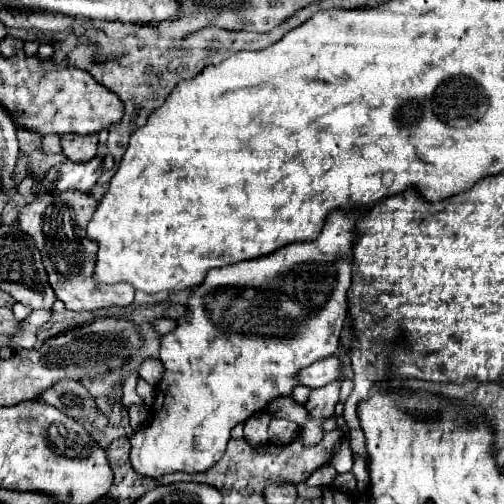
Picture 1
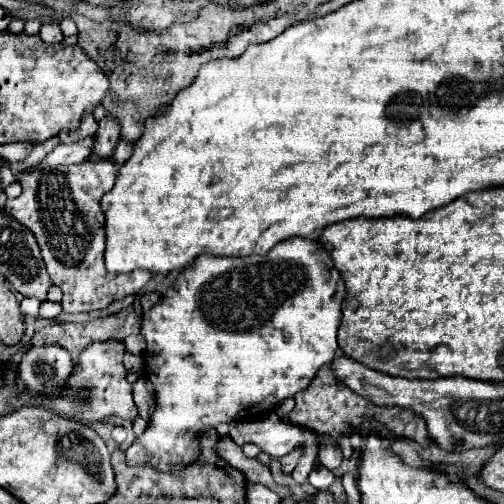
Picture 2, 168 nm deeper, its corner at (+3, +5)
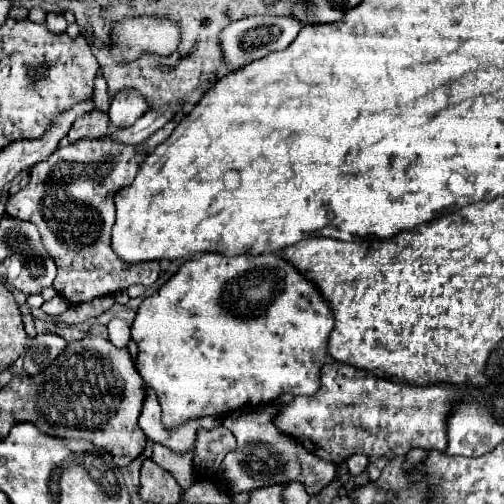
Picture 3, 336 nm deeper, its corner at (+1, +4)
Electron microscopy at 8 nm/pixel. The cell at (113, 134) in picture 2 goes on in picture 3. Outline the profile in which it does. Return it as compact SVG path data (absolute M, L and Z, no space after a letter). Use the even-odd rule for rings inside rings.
M122 90L114 96L110 110L108 110L108 118L112 124L116 124L120 128L128 128L146 110L148 110L146 100L142 100L142 96L138 96L138 92Z

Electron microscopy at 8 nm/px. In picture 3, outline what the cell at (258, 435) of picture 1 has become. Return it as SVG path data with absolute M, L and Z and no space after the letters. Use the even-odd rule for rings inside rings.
M276 406L266 408L248 408L234 412L234 436L238 440L238 448L228 456L228 478L222 480L230 492L242 490L256 490L266 484L288 484L298 480L306 486L310 496L316 496L318 490L330 484L336 476L336 464L326 464L326 460L318 460L318 456L310 456L304 448L296 446L292 440L284 438L284 434L274 426L272 418L276 414Z

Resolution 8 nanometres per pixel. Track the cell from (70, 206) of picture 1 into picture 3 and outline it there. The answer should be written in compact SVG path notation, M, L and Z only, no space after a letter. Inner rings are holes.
M106 138L78 140L74 144L60 146L54 154L48 156L48 160L36 164L30 170L28 184L18 194L10 196L6 202L8 216L14 216L18 220L28 220L28 222L34 222L38 226L44 248L58 266L54 288L70 304L92 302L94 298L126 290L132 284L150 286L156 282L156 278L160 274L158 264L122 264L122 260L118 260L118 256L114 256L114 252L110 248L110 232L114 226L114 200L112 200L112 196L114 196L116 188L132 184L132 180L138 172L138 164L140 162L136 160L134 146L114 144Z

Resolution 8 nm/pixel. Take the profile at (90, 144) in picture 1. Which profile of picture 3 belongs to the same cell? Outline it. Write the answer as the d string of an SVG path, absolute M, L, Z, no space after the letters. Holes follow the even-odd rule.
M92 110L84 116L80 116L70 132L68 132L68 140L70 142L78 142L82 138L104 138L106 132L110 132L110 120L104 112L98 112L98 110Z

